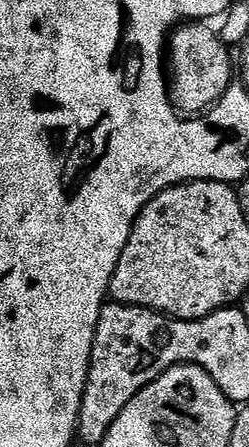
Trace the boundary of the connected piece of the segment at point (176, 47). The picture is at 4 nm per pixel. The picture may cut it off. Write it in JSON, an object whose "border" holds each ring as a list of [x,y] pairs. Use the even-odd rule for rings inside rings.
{"border":[[[184,22],[169,37],[169,95],[183,114],[203,114],[214,109],[231,84],[229,45],[211,22]]]}

